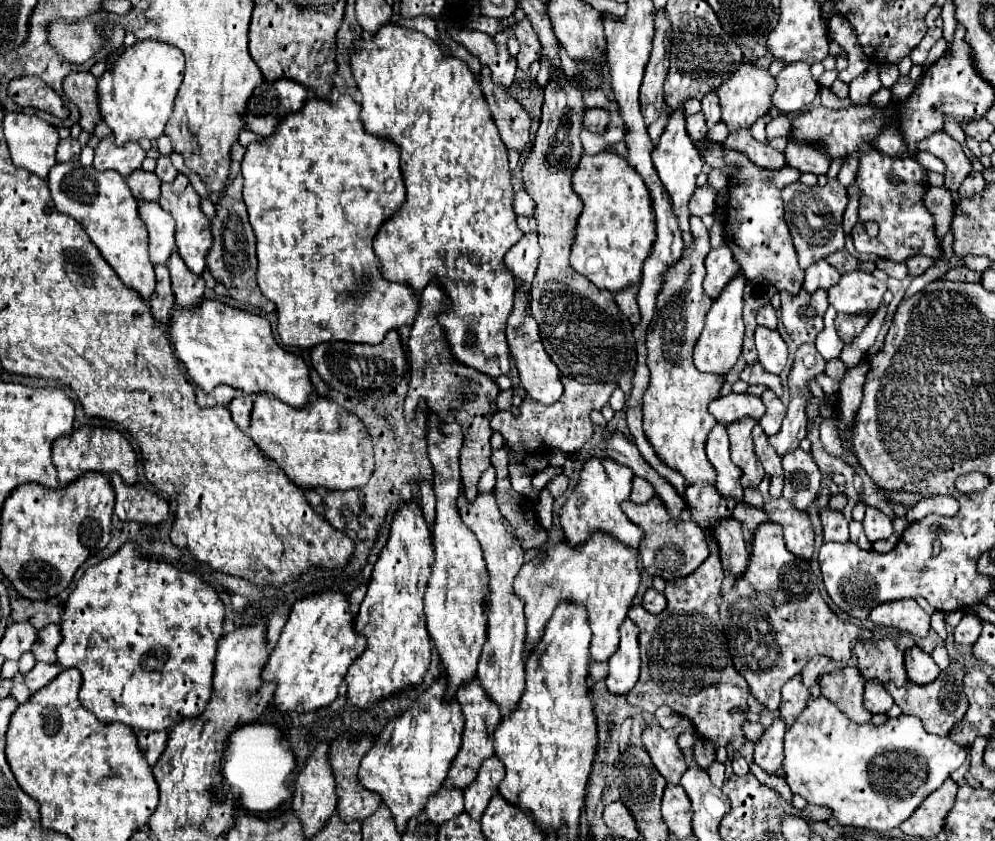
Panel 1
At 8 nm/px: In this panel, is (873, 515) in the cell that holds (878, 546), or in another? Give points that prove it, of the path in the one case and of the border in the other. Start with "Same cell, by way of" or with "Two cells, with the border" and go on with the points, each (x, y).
Two cells, with the border (872, 542), (887, 539), (890, 536), (894, 535)

